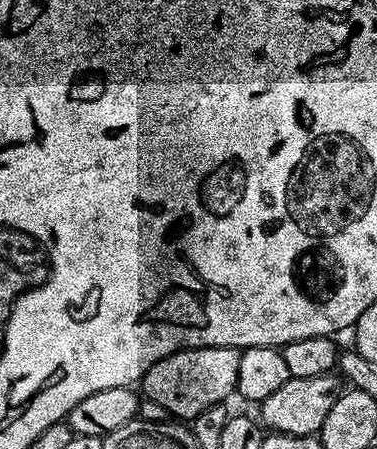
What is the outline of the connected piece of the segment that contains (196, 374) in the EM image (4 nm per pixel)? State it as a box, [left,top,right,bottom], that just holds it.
[142,347,238,421]

